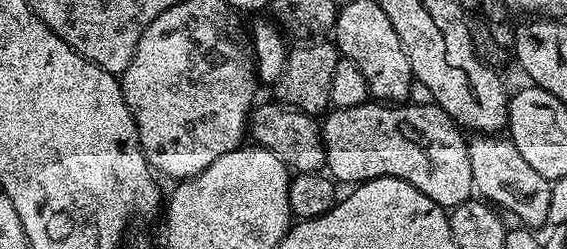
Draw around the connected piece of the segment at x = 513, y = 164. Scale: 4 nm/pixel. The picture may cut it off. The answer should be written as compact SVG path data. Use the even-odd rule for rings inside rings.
M473 136L468 139L468 143L474 191L506 215L514 214L522 227L544 227L547 223L547 207L551 205L550 179L539 176L539 172L535 172L535 168L523 160L508 137Z

